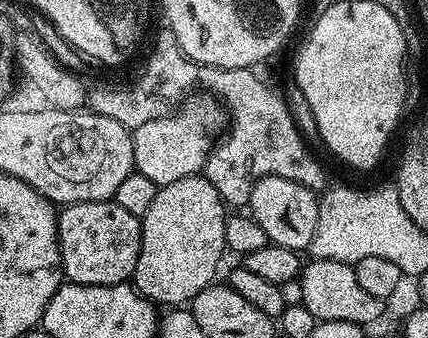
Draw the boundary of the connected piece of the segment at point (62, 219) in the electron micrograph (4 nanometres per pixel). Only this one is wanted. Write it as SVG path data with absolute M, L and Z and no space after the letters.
M116 200L107 201L80 201L78 205L67 205L60 210L57 218L57 238L61 248L61 272L74 285L119 285L128 282L135 271L135 263L139 259L139 247L141 246L141 218L131 215L123 207L117 205Z

